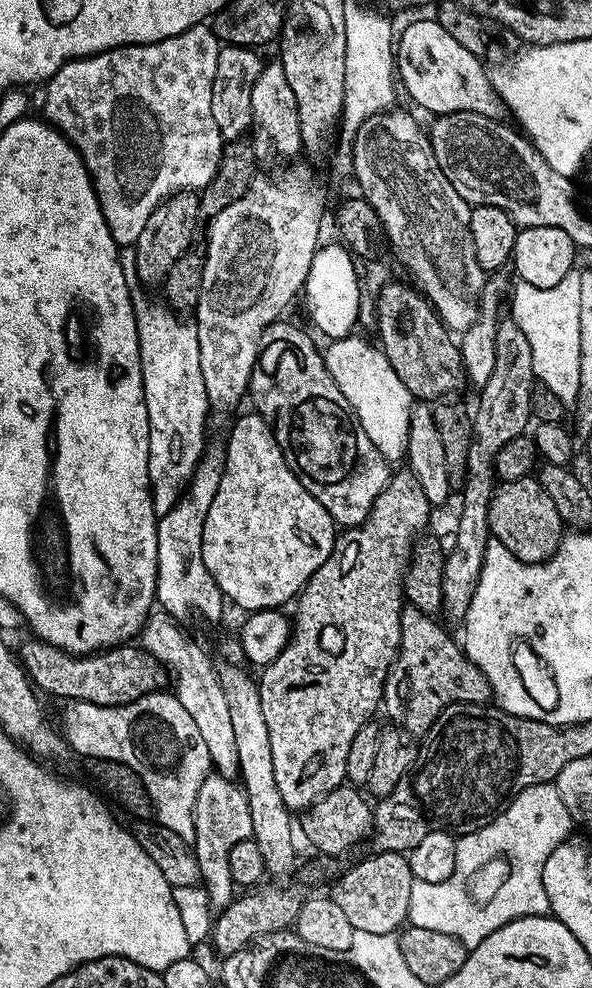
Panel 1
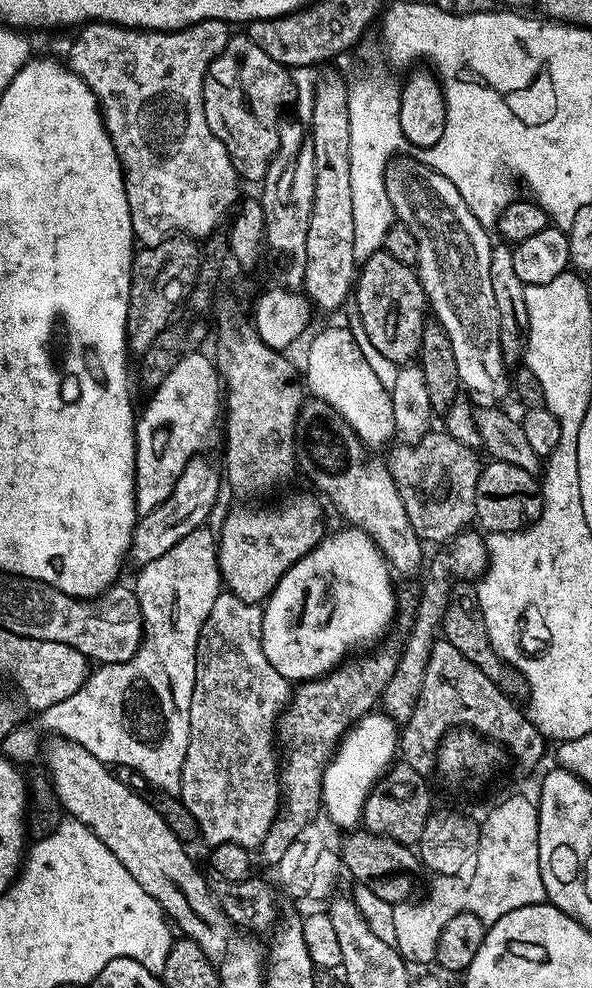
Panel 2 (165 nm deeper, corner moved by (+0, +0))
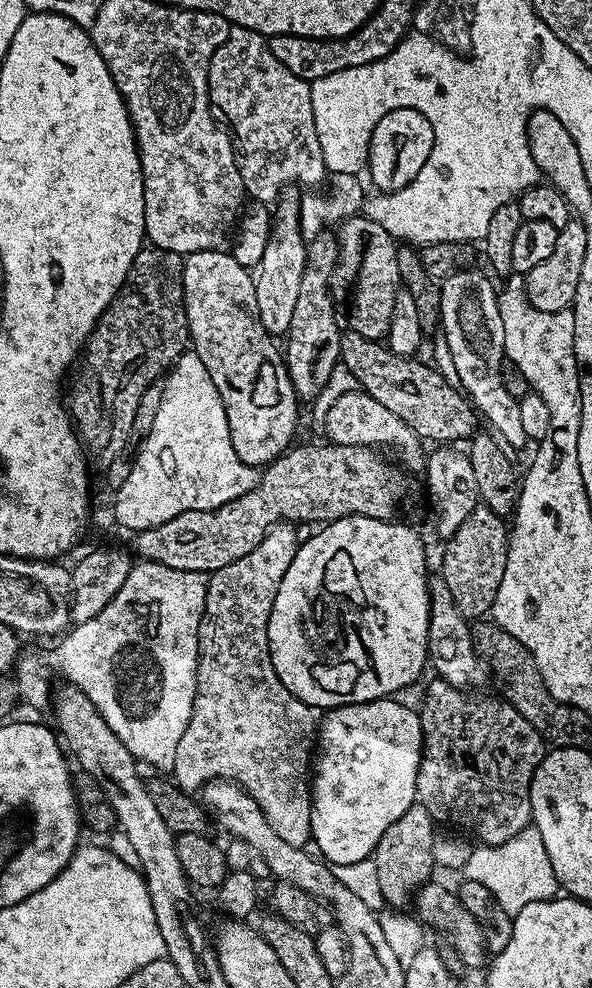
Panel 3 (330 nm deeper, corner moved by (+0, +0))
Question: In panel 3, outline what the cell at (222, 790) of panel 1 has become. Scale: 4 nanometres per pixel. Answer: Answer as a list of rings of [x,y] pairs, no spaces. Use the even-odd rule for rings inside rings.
[[[292,522],[275,524],[264,535],[262,542],[246,554],[246,558],[238,558],[238,562],[230,562],[230,566],[222,566],[222,570],[208,576],[200,633],[196,635],[200,643],[200,657],[196,667],[194,706],[186,734],[182,734],[182,742],[178,742],[176,747],[170,776],[177,788],[189,794],[196,794],[209,782],[231,780],[246,789],[254,802],[258,802],[262,814],[266,814],[266,822],[270,822],[278,838],[290,842],[290,846],[295,848],[304,848],[312,840],[310,769],[314,764],[318,716],[311,704],[303,704],[278,678],[268,645],[270,610],[298,547],[296,527]]]

